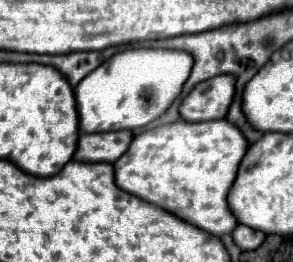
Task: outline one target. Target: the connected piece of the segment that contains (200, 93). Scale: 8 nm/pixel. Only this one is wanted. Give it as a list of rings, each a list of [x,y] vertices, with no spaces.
[[[213,77],[195,85],[181,101],[179,115],[183,121],[213,121],[223,119],[235,93],[235,77]]]

